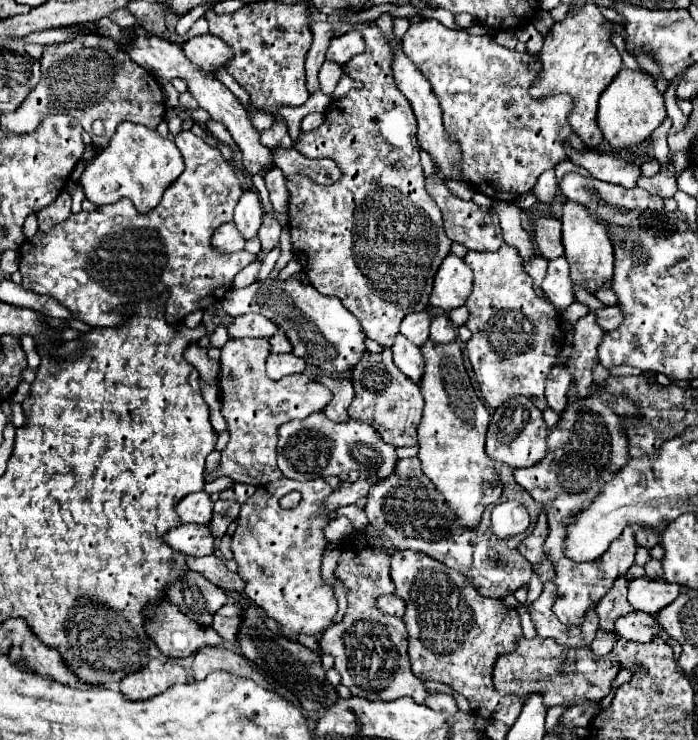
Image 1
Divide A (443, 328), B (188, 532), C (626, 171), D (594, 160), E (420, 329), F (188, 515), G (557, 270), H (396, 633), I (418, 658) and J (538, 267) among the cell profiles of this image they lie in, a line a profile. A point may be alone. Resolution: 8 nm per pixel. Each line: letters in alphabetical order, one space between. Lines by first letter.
A
B
C D
E
F
G
H
I
J

